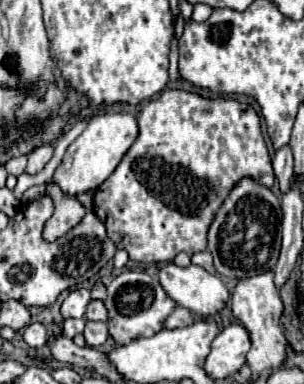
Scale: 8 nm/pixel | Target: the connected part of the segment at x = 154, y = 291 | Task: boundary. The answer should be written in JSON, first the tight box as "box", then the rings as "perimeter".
{"box":[105,270,177,344],"perimeter":[[[123,270],[113,282],[109,284],[109,298],[105,300],[105,306],[109,310],[109,334],[115,340],[115,344],[129,344],[135,338],[141,336],[153,336],[163,328],[165,318],[171,314],[171,310],[177,306],[175,300],[171,300],[157,278],[149,276],[143,270]]]}

